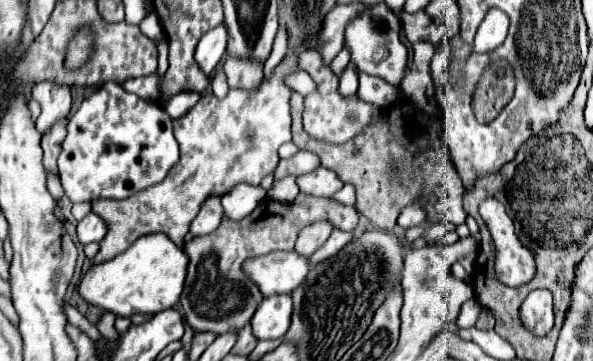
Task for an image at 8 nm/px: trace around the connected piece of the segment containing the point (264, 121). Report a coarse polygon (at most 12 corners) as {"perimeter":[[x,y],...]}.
{"perimeter":[[296,55],[252,95],[210,91],[180,119],[180,161],[108,223],[94,265],[138,237],[182,245],[210,195],[260,185],[290,141]]}

